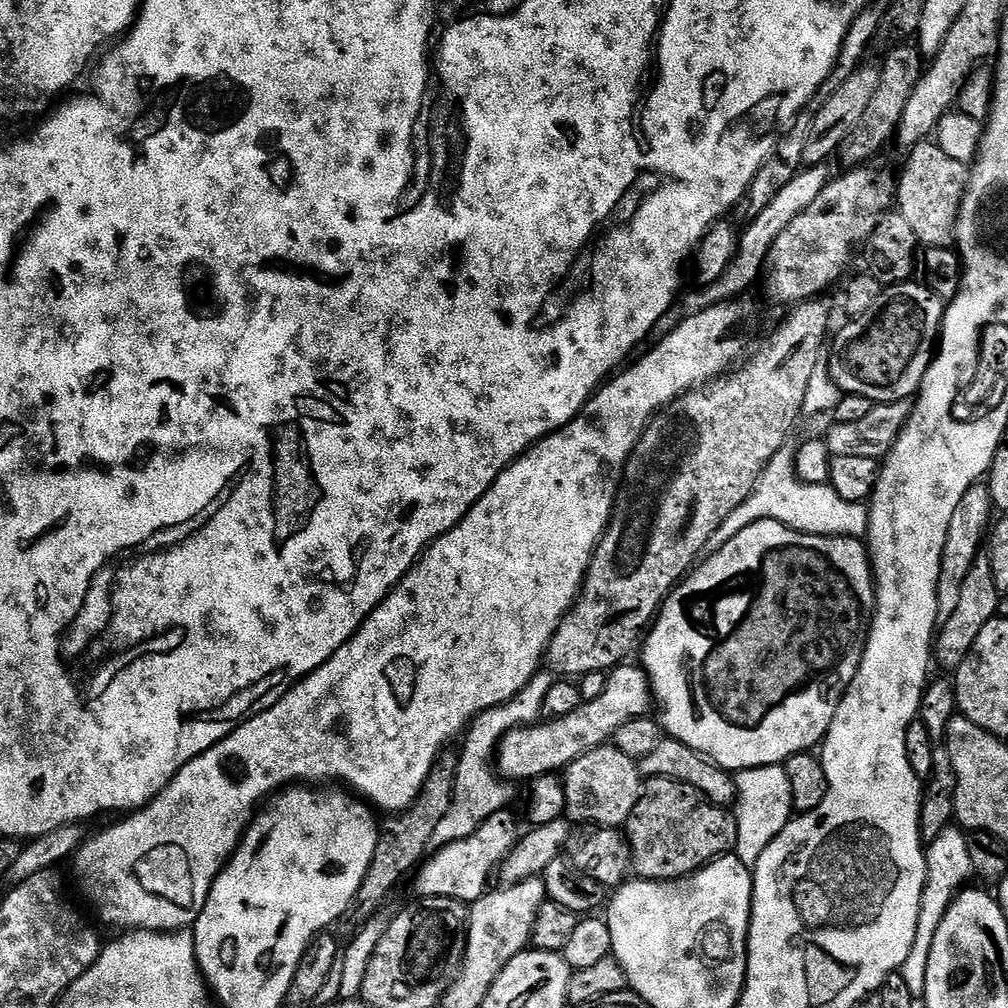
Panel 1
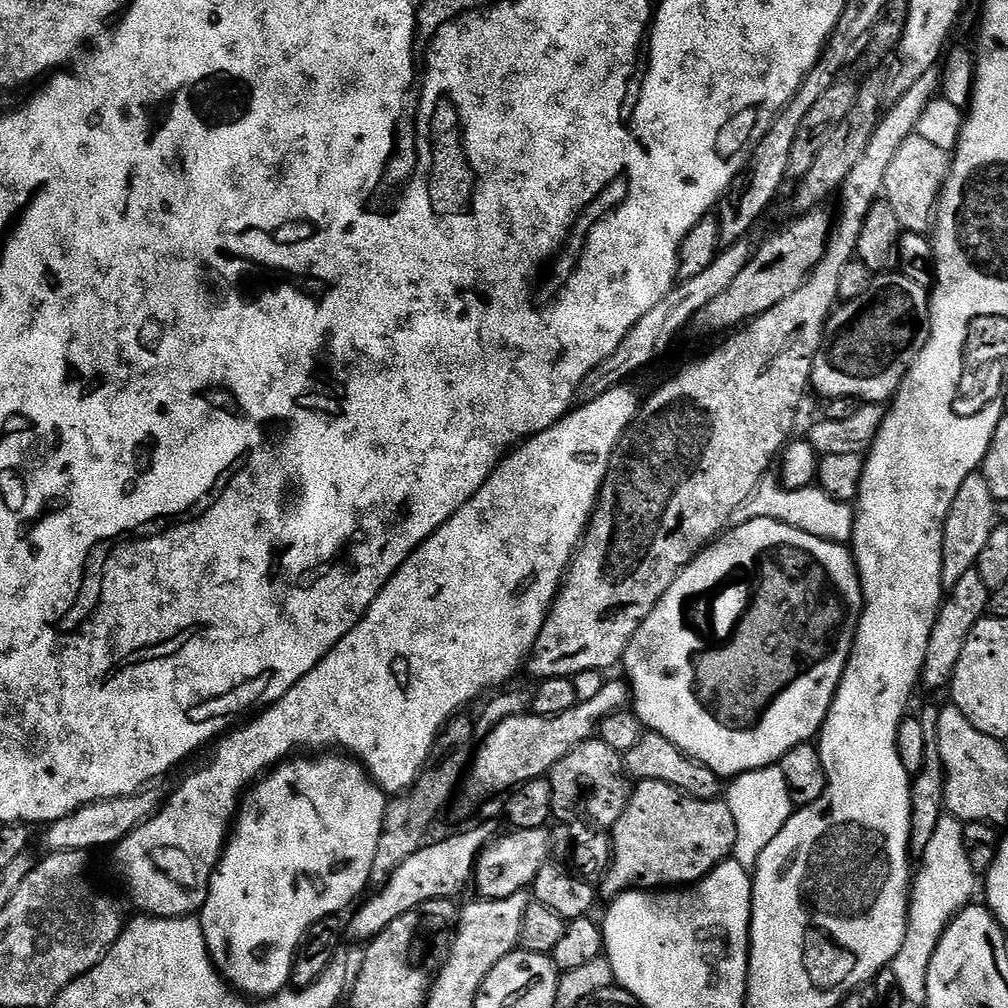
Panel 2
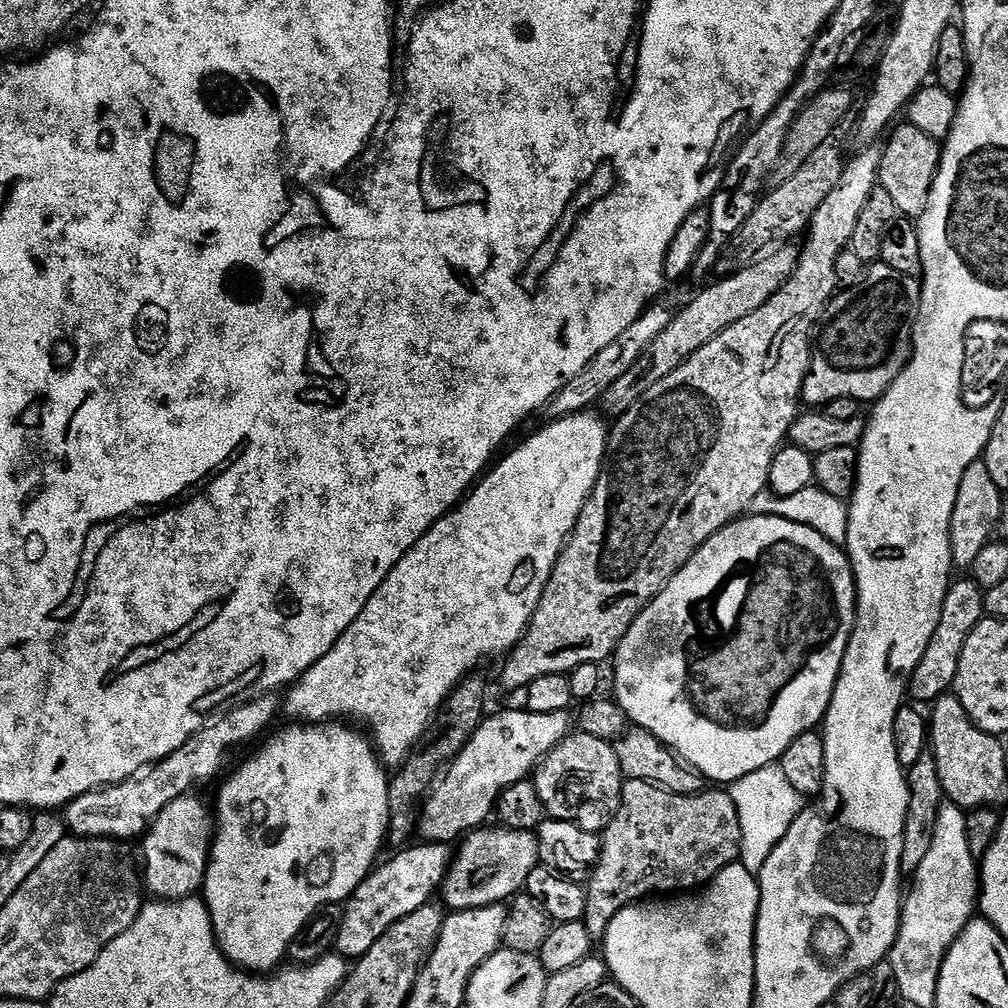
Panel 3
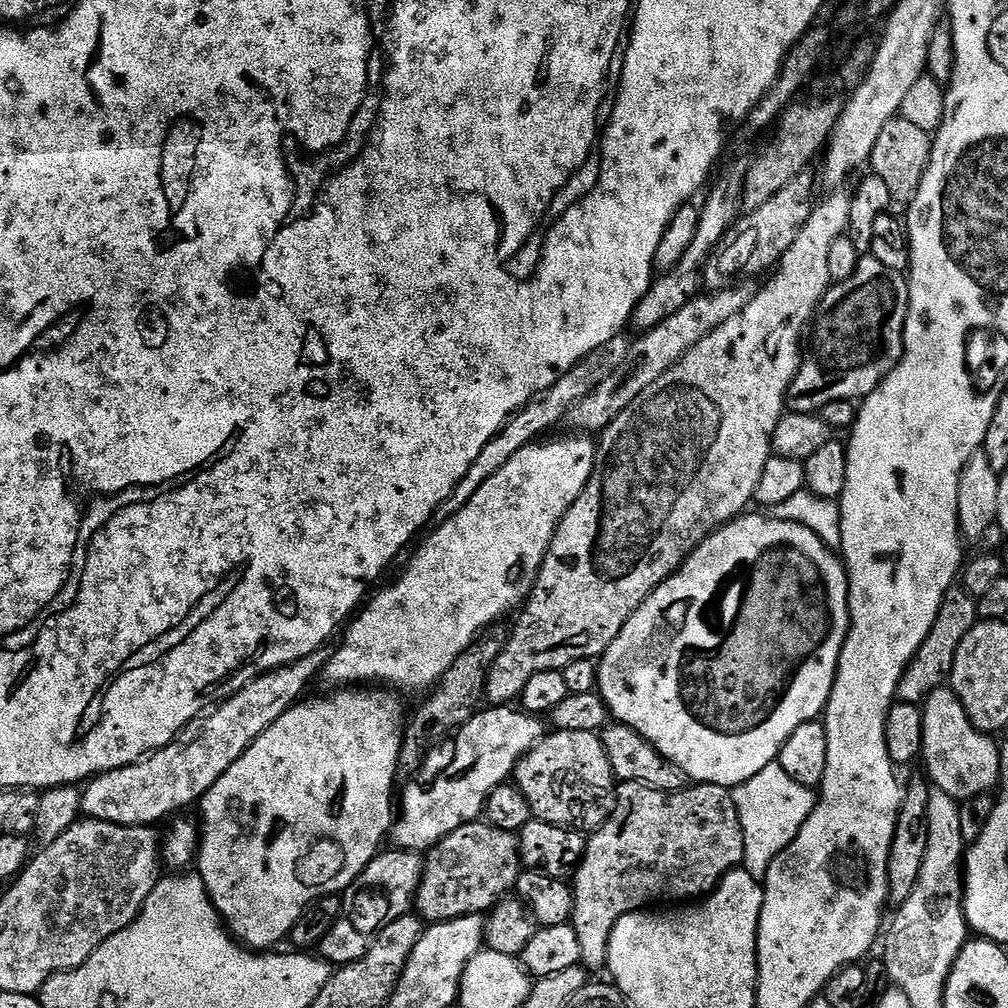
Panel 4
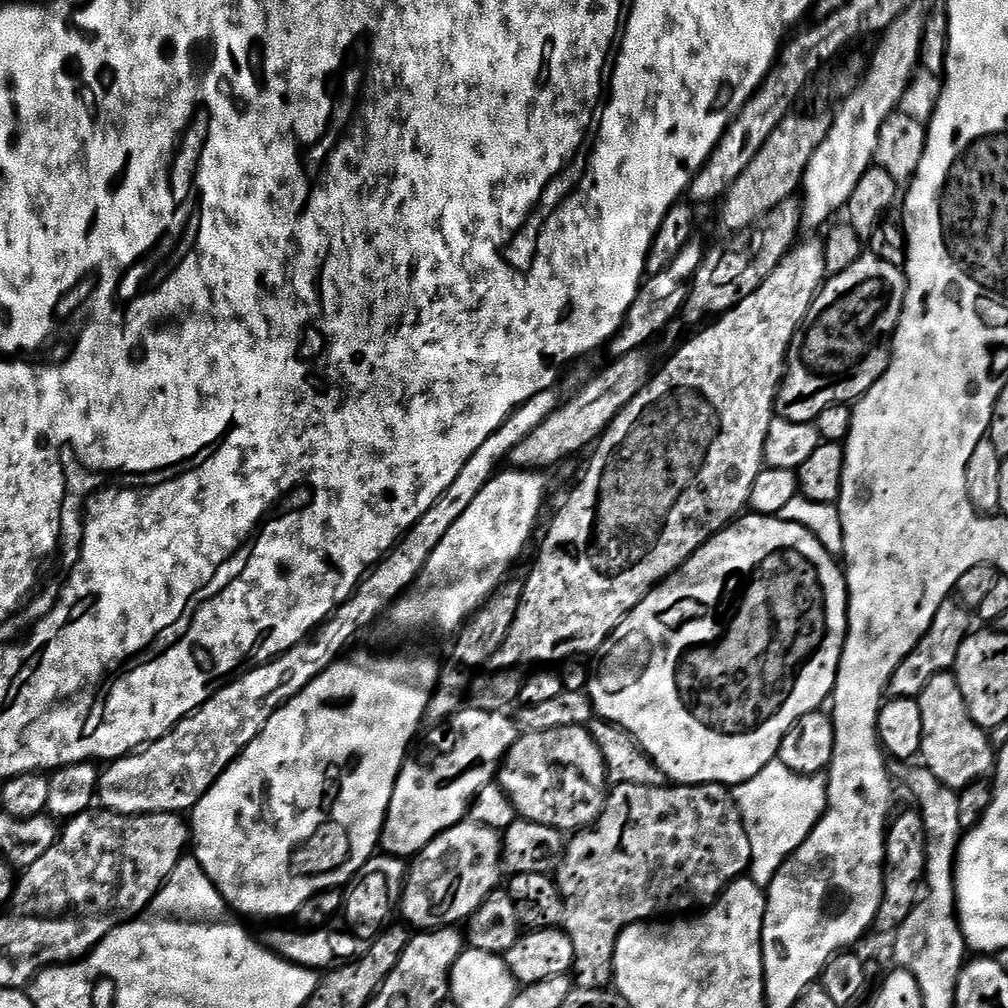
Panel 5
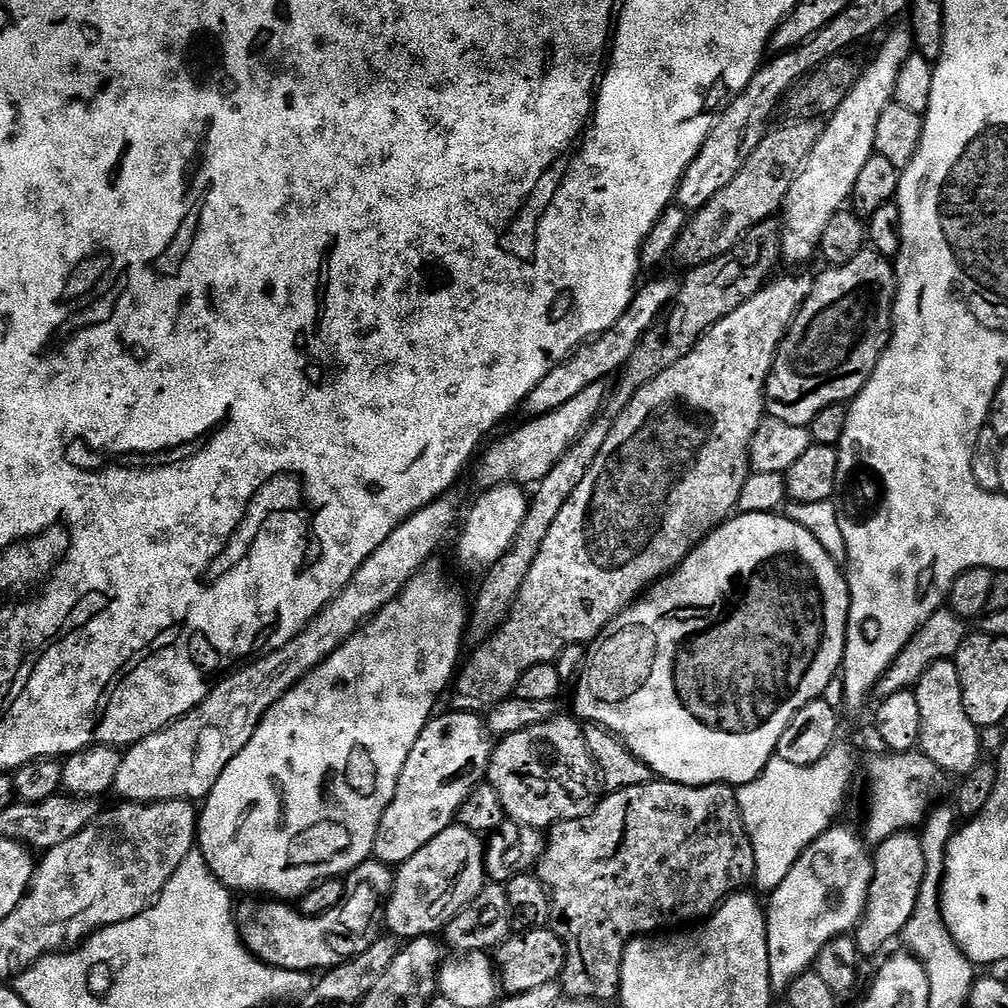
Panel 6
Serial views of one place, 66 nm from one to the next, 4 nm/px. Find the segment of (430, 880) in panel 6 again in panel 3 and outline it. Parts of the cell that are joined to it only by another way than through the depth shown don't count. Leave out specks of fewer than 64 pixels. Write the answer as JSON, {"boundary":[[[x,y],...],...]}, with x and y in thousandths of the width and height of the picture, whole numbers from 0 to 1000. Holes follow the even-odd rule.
{"boundary":[[[477,819],[463,826],[455,838],[457,841],[453,845],[451,842],[438,878],[441,902],[461,905],[507,894],[521,884],[526,867],[536,857],[536,840],[531,825],[484,820]]]}

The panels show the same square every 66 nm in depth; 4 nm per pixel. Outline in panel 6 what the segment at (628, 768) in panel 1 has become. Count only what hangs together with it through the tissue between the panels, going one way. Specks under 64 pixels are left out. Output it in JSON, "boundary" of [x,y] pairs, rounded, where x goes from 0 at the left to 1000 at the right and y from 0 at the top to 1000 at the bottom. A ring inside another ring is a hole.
{"boundary":[[[557,708],[551,714],[514,724],[514,728],[495,731],[488,743],[482,774],[494,784],[503,813],[543,823],[560,813],[584,810],[590,804],[597,790],[597,775],[581,740],[578,721],[564,710]]]}

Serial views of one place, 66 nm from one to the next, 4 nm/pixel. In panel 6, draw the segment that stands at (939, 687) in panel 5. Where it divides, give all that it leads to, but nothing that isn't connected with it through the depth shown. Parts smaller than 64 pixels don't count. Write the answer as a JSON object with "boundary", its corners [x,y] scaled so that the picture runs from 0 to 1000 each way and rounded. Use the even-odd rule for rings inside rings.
{"boundary":[[[947,654],[927,657],[927,661],[915,669],[907,686],[915,708],[912,745],[922,750],[938,768],[945,766],[948,772],[955,772],[972,757],[974,739],[972,723],[962,716],[962,708],[958,708],[958,700],[954,700],[954,677],[950,673]]]}

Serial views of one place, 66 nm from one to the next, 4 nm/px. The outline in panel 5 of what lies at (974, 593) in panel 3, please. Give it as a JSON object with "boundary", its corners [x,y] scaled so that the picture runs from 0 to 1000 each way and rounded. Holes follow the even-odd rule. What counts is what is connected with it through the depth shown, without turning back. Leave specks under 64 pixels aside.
{"boundary":[[[947,593],[935,597],[931,609],[927,609],[927,617],[923,617],[923,625],[913,634],[907,646],[898,653],[895,661],[887,665],[881,678],[880,689],[885,692],[911,692],[915,685],[919,685],[919,677],[923,677],[923,673],[931,673],[931,669],[936,667],[944,667],[948,662],[954,637],[958,637],[960,628],[965,626],[964,611],[965,608]]]}

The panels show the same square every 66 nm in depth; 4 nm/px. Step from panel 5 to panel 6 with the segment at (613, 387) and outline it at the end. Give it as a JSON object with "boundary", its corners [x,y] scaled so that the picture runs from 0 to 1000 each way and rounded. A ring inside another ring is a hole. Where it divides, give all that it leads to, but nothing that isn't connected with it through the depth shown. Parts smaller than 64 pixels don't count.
{"boundary":[[[602,380],[581,383],[577,391],[565,395],[565,399],[560,400],[554,407],[521,416],[522,419],[517,425],[510,426],[493,440],[485,439],[479,445],[480,453],[478,448],[471,457],[473,482],[476,486],[483,486],[499,480],[513,482],[535,480],[538,474],[542,474],[542,470],[546,470],[546,466],[550,466],[550,458],[554,458],[554,454],[558,454],[562,446],[569,442],[575,432],[588,421],[592,413],[596,412],[604,392],[605,385]]]}

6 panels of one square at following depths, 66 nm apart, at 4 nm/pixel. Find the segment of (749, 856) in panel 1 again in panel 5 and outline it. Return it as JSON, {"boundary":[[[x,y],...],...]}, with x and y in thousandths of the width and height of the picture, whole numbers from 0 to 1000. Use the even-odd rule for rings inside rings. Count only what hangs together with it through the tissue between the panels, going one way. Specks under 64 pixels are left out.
{"boundary":[[[768,753],[752,768],[748,768],[748,772],[729,779],[728,789],[744,831],[744,871],[751,879],[761,883],[780,851],[786,849],[796,835],[800,835],[815,812],[821,799],[820,773],[816,769],[797,770],[776,760],[773,753]]]}

